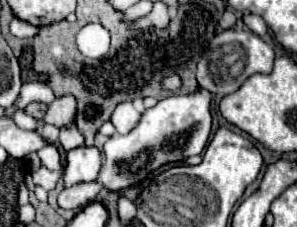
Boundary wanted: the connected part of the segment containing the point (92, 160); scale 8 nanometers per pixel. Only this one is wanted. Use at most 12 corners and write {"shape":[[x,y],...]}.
{"shape":[[96,147],[68,151],[64,187],[94,181],[102,159]]}

